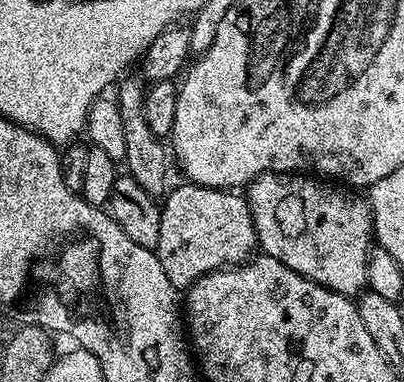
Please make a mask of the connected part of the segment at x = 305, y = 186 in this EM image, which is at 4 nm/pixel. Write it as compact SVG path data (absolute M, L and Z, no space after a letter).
M273 172L261 174L245 191L244 197L250 204L252 220L258 233L261 253L280 260L292 272L320 284L337 294L358 296L367 285L366 261L370 258L374 235L374 215L370 212L369 201L365 197L353 198L345 189L337 190L337 185L325 181L313 182L313 177L298 172L283 175Z

